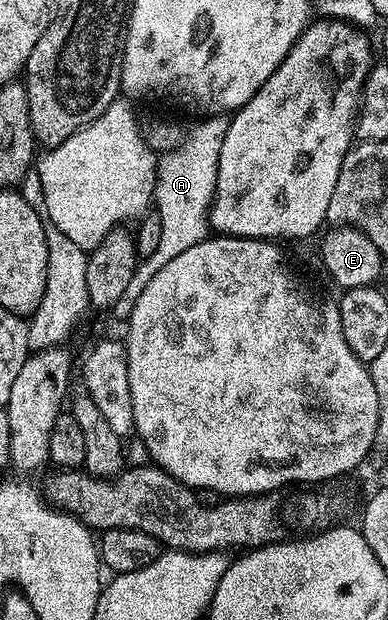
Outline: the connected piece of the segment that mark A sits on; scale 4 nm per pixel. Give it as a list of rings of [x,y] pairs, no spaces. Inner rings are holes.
[[[215,114],[206,117],[202,122],[205,123],[195,127],[190,134],[188,131],[174,150],[164,151],[157,159],[153,206],[159,212],[163,240],[159,240],[159,245],[155,247],[155,252],[151,252],[151,256],[138,261],[135,276],[131,276],[127,292],[123,292],[123,300],[113,306],[112,317],[128,320],[139,292],[147,288],[155,272],[175,260],[175,256],[187,252],[187,248],[195,248],[195,244],[210,237],[209,205],[213,202],[215,184],[219,176],[219,151],[223,149],[223,136],[227,136],[229,118],[223,114]]]

